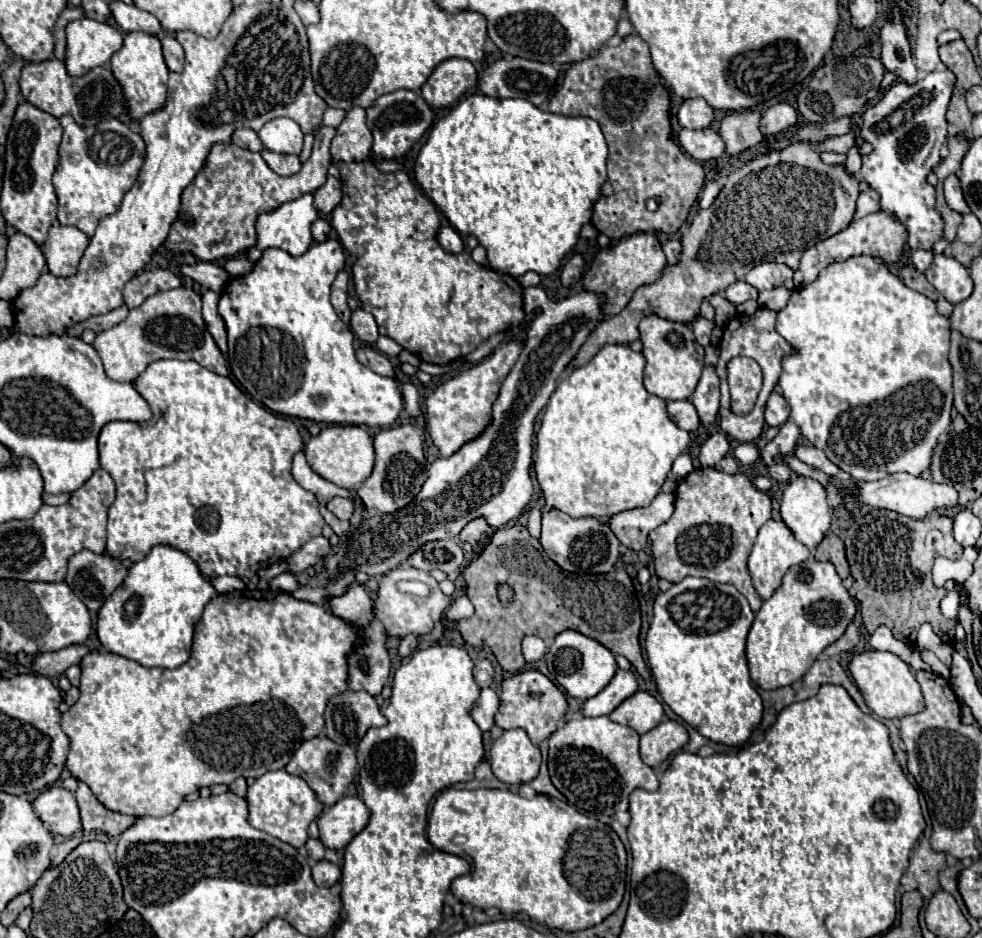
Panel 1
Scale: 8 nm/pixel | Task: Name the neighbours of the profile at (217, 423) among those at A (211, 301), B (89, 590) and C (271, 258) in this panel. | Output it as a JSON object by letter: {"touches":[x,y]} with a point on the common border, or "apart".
{"A":"apart","B":{"touches":[113,557]},"C":{"touches":[267,407]}}

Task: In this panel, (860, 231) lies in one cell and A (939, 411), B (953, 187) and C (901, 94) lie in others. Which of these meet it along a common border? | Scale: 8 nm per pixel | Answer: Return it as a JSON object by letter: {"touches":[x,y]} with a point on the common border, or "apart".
{"A":{"touches":[842,261]},"B":"apart","C":{"touches":[901,223]}}

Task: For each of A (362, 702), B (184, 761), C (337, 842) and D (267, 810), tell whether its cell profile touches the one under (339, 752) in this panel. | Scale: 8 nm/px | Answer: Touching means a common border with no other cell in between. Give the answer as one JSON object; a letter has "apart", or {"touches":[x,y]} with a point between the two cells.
{"A":{"touches":[338,743]},"B":{"touches":[300,745]},"C":{"touches":[335,802]},"D":{"touches":[307,783]}}

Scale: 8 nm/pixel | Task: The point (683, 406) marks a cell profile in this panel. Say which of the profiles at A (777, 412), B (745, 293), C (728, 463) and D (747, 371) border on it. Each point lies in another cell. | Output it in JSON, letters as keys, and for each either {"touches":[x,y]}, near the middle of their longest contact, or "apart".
{"A":"apart","B":"apart","C":"apart","D":"apart"}

